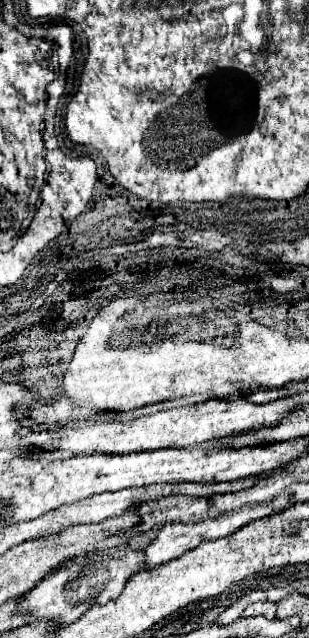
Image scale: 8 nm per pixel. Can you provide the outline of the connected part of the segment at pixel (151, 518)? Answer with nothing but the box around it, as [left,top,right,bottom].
[131,496,207,534]

